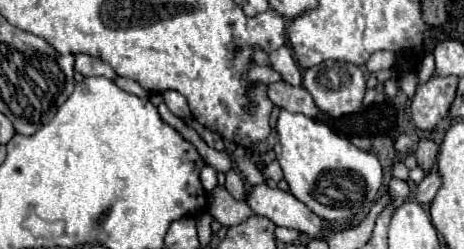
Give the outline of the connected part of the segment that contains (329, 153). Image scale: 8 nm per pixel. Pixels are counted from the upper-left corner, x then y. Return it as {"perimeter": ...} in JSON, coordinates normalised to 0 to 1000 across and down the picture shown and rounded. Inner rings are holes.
{"perimeter":[[[603,442],[591,610],[625,771],[707,892],[772,859],[806,803],[823,747],[823,667],[810,618],[767,594],[698,490],[681,490],[655,458]]]}

